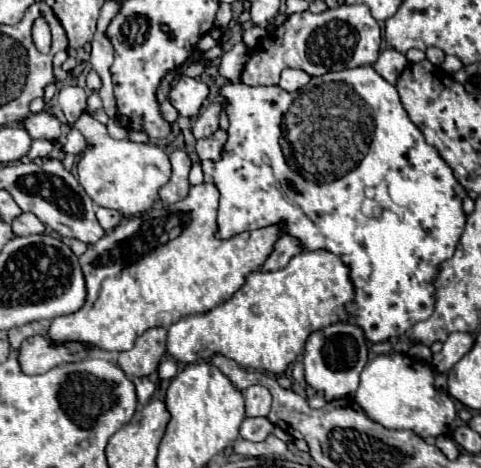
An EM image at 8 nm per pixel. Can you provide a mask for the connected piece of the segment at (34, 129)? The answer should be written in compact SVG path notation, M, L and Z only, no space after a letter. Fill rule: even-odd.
M45 108L39 114L31 114L31 116L25 118L25 130L29 132L31 138L59 140L59 136L61 136L61 120Z

